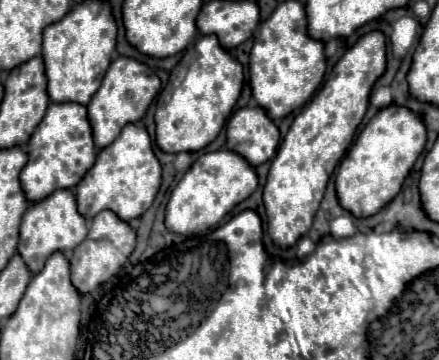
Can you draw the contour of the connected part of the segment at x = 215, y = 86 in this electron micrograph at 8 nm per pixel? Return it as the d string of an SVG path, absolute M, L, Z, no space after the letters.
M214 34L200 36L192 48L186 50L181 61L170 73L168 83L156 98L155 125L156 142L164 152L196 152L208 146L222 130L226 120L230 118L244 84L244 68L242 64L230 56L230 52L218 42Z

